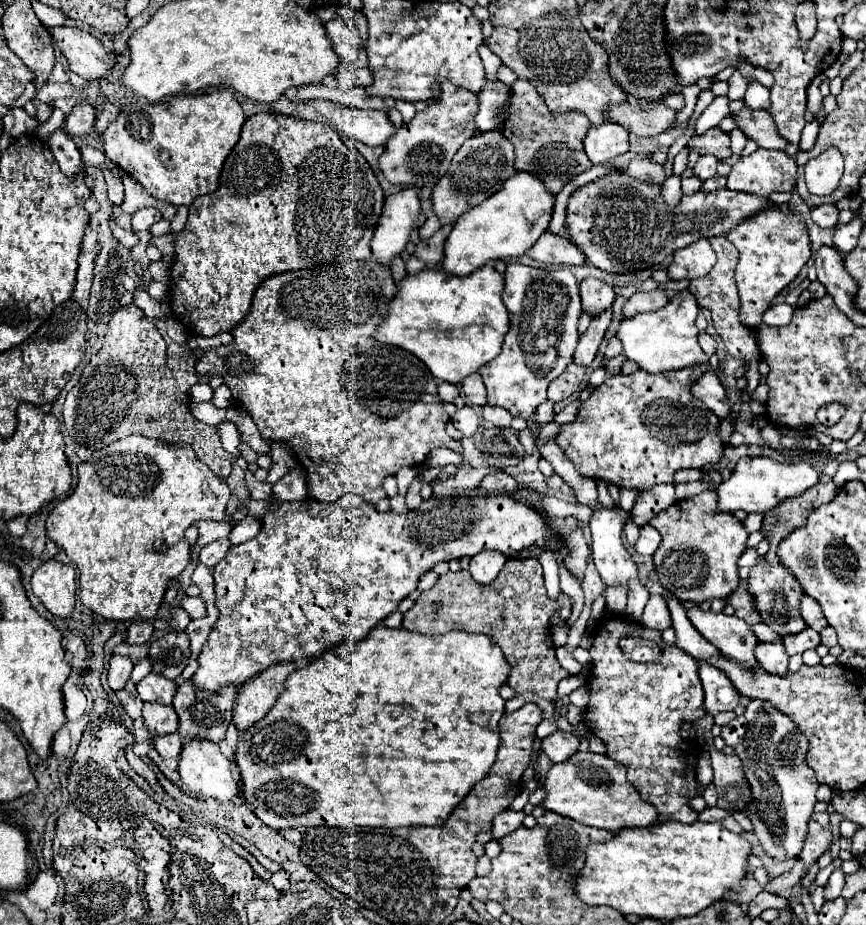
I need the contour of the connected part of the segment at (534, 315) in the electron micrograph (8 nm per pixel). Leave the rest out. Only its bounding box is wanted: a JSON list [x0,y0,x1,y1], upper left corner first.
[479,264,583,416]

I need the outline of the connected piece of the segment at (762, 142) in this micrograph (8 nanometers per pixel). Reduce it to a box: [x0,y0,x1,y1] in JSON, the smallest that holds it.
[737,108,789,150]

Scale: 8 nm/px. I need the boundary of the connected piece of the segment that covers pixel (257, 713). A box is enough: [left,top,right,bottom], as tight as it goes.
[233,664,295,732]

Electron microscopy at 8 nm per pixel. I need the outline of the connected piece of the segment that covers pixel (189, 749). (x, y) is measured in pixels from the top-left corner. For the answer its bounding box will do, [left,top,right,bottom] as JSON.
[179,740,239,804]

